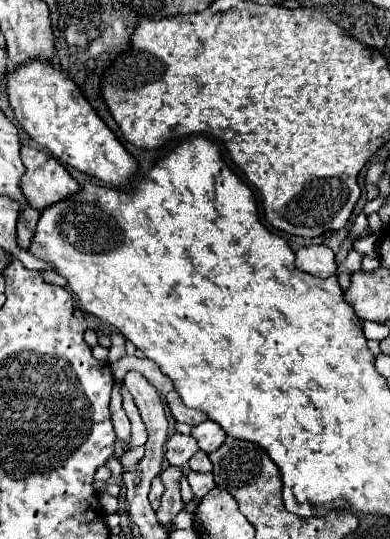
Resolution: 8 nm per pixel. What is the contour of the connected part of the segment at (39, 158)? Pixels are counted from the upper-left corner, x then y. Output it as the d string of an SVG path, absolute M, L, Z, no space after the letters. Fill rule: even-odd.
M23 147L21 161L27 169L21 179L21 191L33 209L43 211L79 191L79 183L55 157L33 147Z

